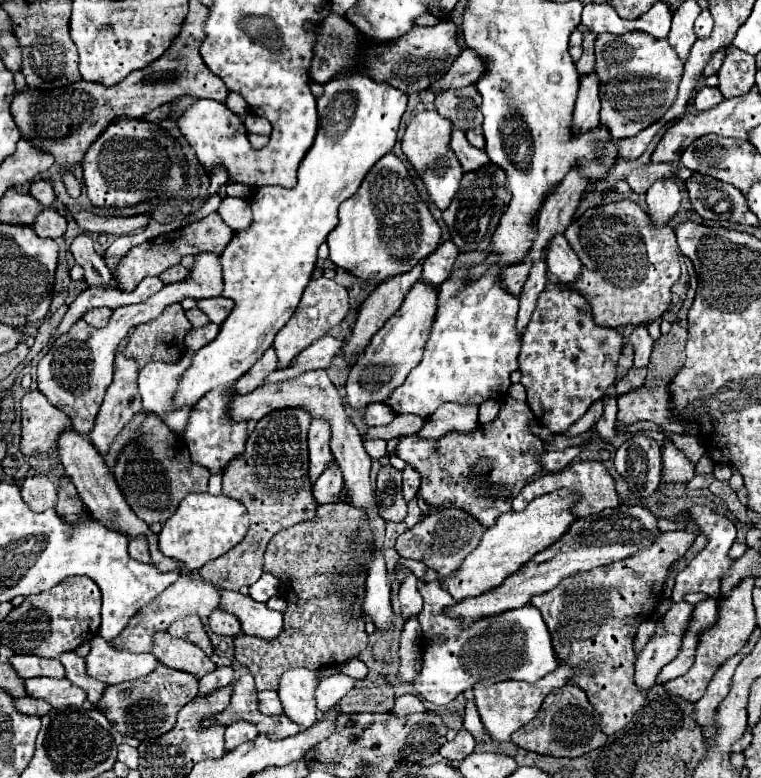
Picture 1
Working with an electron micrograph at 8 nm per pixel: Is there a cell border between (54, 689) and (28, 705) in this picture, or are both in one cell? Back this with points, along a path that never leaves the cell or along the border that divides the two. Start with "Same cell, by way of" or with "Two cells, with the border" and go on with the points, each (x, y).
Two cells, with the border (27, 695), (34, 698), (43, 698), (45, 701), (51, 702), (53, 708)

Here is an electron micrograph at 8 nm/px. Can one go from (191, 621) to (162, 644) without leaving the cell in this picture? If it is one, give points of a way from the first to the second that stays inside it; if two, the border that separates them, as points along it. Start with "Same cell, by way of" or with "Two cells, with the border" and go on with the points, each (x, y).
Two cells, with the border (167, 631), (173, 637), (184, 638), (185, 641), (190, 641), (193, 642), (193, 645), (200, 646), (210, 657)

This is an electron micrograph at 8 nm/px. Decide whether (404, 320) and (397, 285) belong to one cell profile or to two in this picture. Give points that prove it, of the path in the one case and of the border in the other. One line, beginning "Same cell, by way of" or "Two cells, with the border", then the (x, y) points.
Two cells, with the border (361, 354), (364, 353), (372, 336), (396, 312), (400, 311), (400, 306), (408, 297), (412, 286), (415, 286), (416, 282), (419, 282), (421, 279)

